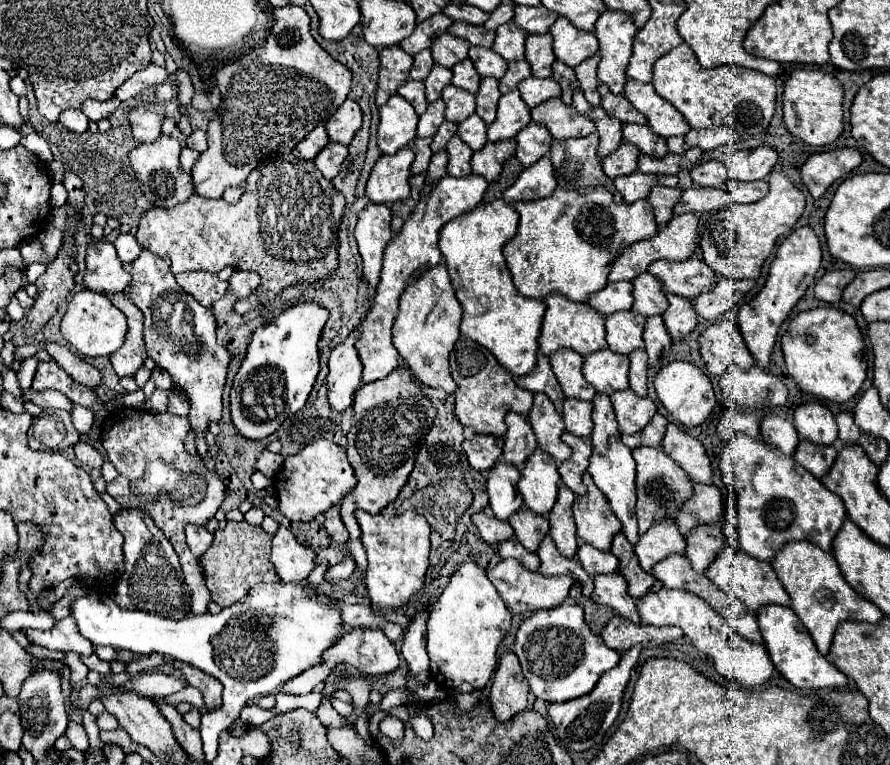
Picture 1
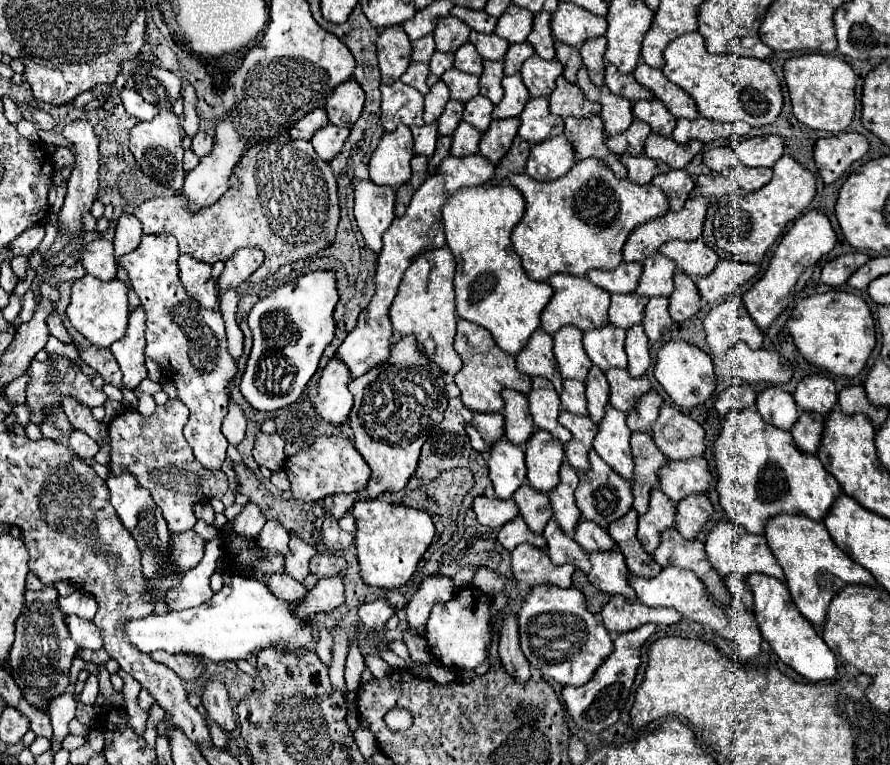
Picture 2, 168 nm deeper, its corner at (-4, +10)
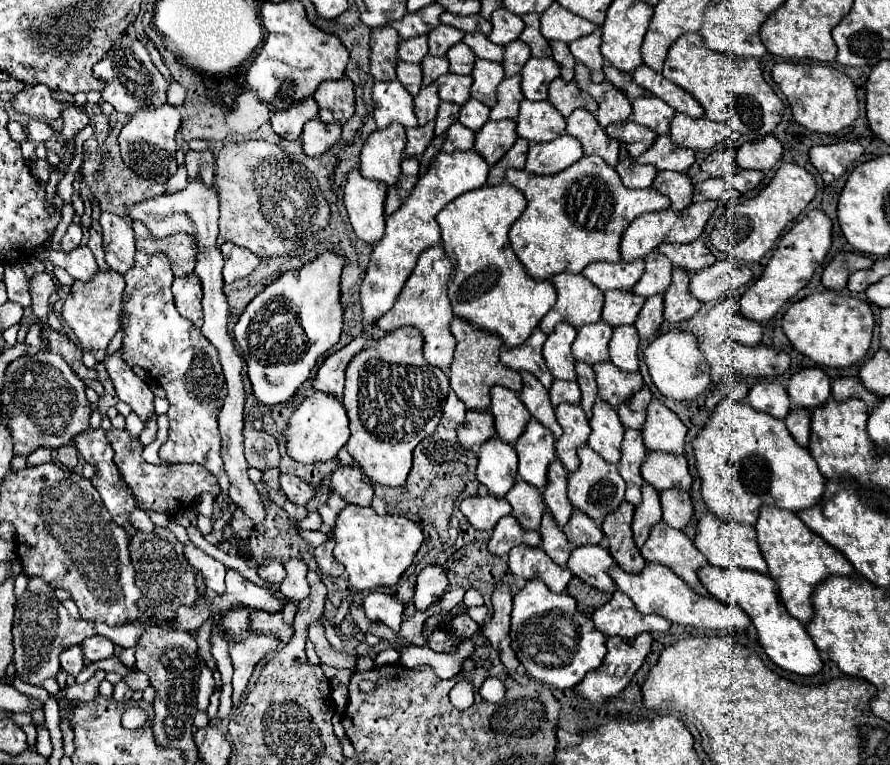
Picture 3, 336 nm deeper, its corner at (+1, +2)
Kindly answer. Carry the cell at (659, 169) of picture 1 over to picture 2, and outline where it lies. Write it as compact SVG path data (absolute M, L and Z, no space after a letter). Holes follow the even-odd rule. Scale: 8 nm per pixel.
M651 133L645 141L645 155L649 159L665 161L671 169L683 169L701 149L701 141L689 141L681 145L671 137L661 137L657 133Z

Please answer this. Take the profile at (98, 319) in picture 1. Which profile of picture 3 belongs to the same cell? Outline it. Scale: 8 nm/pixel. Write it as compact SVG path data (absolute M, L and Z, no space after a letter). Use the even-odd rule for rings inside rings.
M98 271L88 283L74 281L70 295L64 301L62 317L82 343L90 351L106 349L110 339L120 329L120 315L124 307L124 277L118 271Z

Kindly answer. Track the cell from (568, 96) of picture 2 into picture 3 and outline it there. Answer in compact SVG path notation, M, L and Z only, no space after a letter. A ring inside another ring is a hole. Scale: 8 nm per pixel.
M560 77L552 81L550 85L550 95L548 95L548 101L564 115L568 117L574 109L582 107L582 109L588 109L588 111L596 111L598 109L598 103L582 89L578 89L578 85L574 81L566 83L562 81Z

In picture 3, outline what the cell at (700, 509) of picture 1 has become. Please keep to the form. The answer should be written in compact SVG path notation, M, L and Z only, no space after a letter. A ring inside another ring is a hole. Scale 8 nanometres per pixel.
M648 451L646 459L642 461L640 475L658 493L674 487L688 491L692 485L692 475L688 471L688 461L684 455Z

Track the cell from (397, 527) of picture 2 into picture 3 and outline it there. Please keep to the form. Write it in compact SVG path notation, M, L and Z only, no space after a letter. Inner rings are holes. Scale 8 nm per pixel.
M346 505L332 529L334 557L346 567L348 579L354 589L366 591L374 587L390 587L414 561L418 547L424 541L422 529L402 515L376 515L372 507Z

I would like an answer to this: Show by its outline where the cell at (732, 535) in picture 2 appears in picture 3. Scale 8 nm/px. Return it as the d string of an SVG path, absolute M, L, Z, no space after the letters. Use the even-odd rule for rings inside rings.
M706 511L696 525L696 537L694 545L696 549L708 559L710 565L716 567L740 567L740 569L752 569L760 573L768 573L766 561L758 549L756 543L756 529L754 525L742 525L738 521L722 521L720 517L714 517L714 513Z

